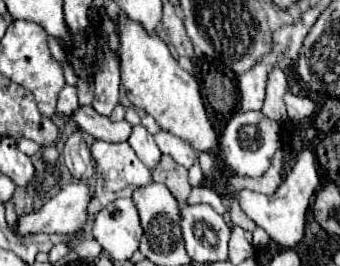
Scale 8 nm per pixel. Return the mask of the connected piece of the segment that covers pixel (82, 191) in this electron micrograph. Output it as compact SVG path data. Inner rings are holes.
M83 181L63 185L39 211L17 221L19 235L33 233L75 233L87 221L91 187Z

